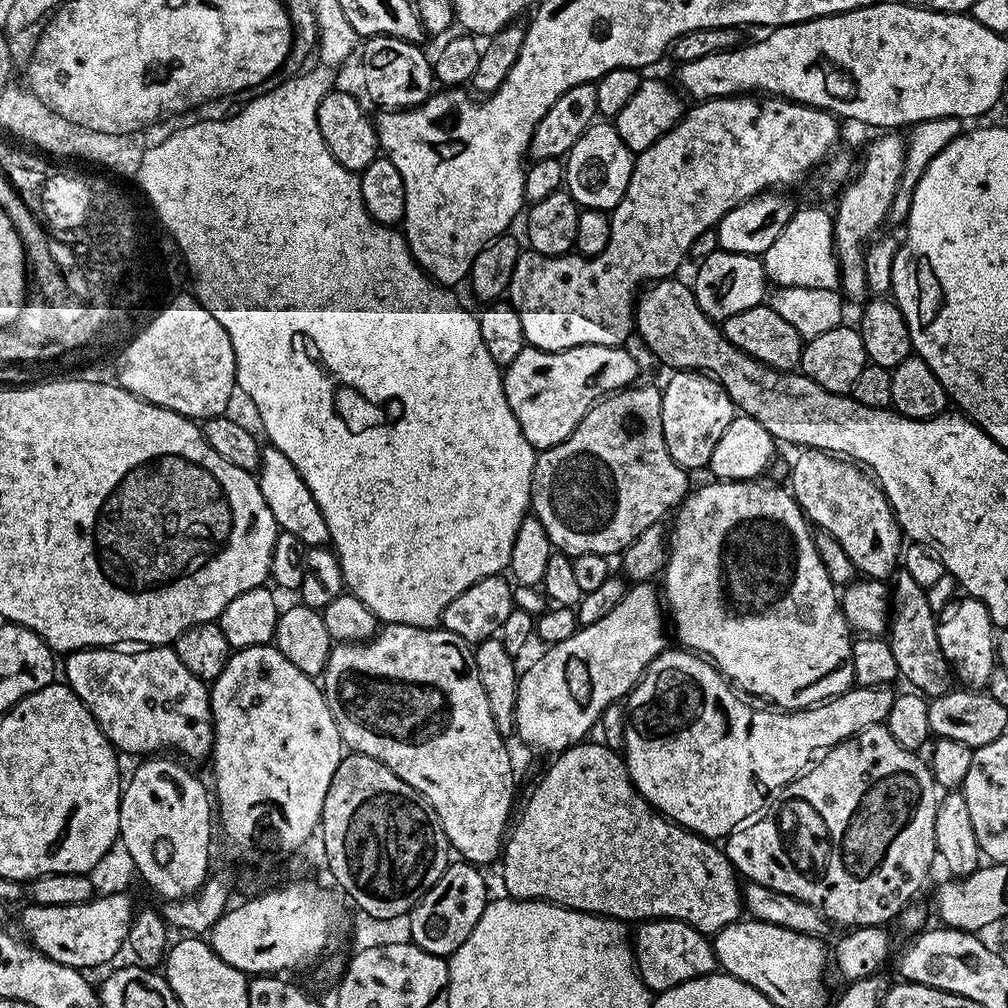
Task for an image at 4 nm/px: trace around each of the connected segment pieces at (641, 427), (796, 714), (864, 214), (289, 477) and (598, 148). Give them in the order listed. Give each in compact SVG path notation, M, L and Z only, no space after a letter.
M643 382L622 388L619 392L612 392L604 399L596 401L594 407L584 415L582 422L578 422L578 426L572 431L570 438L558 442L558 446L543 449L537 455L536 468L532 472L532 502L530 508L542 522L542 526L546 526L546 534L550 538L553 549L573 558L591 552L599 556L615 557L615 552L616 555L623 553L624 549L630 546L630 542L634 542L634 538L638 538L638 534L642 534L642 530L646 530L652 524L661 523L665 519L663 516L668 511L669 515L684 503L684 497L689 495L690 492L690 487L688 488L689 473L682 466L678 466L678 462L674 462L674 458L670 458L670 450L666 450L666 438L662 434L662 398L660 394L661 389L659 387L655 388L654 385L643 384Z
M669 647L667 650L659 652L654 658L654 662L650 662L650 666L644 671L644 675L641 676L639 682L636 683L636 687L626 697L622 755L624 763L628 765L628 773L632 779L633 786L644 795L645 800L657 812L661 812L668 819L673 820L674 823L680 824L683 828L687 828L689 832L696 832L713 842L719 841L721 838L727 838L737 828L749 823L765 807L764 799L767 798L768 792L770 796L770 794L787 786L790 781L798 779L799 776L803 776L809 765L813 763L814 757L817 754L823 753L835 744L841 744L843 740L848 740L851 736L856 735L856 733L862 730L866 730L870 726L884 724L890 714L894 692L891 692L893 689L888 686L881 686L879 688L853 686L848 691L843 692L841 696L835 696L832 700L826 700L824 703L810 708L797 708L795 710L773 710L768 706L763 706L764 708L751 708L747 704L747 702L749 703L747 699L744 699L745 701L739 700L735 696L737 693L730 687L729 681L726 679L724 673L711 660L691 650L685 650L683 647L675 647Z
M888 130L877 140L872 140L868 144L868 149L864 152L864 161L859 161L858 167L855 169L854 175L844 185L839 193L836 208L834 207L834 242L836 243L836 261L840 263L840 287L839 291L843 293L849 301L863 301L869 295L868 292L868 268L864 265L864 243L883 226L889 219L889 212L894 202L895 194L900 188L900 179L904 174L904 159L906 158L906 150L908 145L903 135L897 134L895 131Z
M268 446L261 451L258 483L262 498L266 498L266 506L270 506L270 514L274 514L277 529L294 534L294 538L301 540L308 548L329 543L326 518L322 518L322 510L318 510L318 502L314 502L314 494L310 494L298 470L294 470L294 462L290 462L282 450Z
M594 122L588 127L586 134L582 134L578 142L574 142L567 154L564 173L566 190L581 209L616 208L626 194L633 163L634 153L628 149L626 142L622 142L615 123Z

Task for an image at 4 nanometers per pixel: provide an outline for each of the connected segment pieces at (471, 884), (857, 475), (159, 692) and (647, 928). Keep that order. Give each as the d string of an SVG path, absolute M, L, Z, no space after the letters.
M449 863L442 878L438 878L438 882L434 882L434 886L430 886L430 890L426 890L424 897L414 905L406 917L408 932L412 935L409 936L411 943L417 944L419 948L430 954L447 958L458 950L458 946L462 946L462 942L466 942L466 938L470 938L470 930L474 930L474 926L478 926L478 918L482 918L482 910L488 905L490 899L488 884L480 872L483 871L475 864Z
M804 448L801 453L792 464L790 491L796 500L796 505L804 511L804 515L817 529L829 532L834 538L838 538L838 542L842 542L842 550L850 554L850 562L854 562L857 573L868 578L891 577L898 568L896 555L900 552L902 533L900 523L896 521L886 494L879 484L863 467L833 453L820 452L816 448Z
M144 646L139 650L79 648L77 652L67 653L65 660L68 661L62 664L63 679L88 707L113 748L121 753L144 752L140 754L164 754L167 748L177 748L196 760L203 756L205 759L211 753L212 707L209 685L182 666L182 658L178 658L175 647Z
M645 920L634 932L636 970L648 991L659 994L699 976L711 976L717 971L713 941L681 920Z

